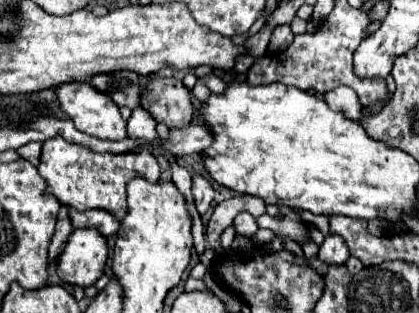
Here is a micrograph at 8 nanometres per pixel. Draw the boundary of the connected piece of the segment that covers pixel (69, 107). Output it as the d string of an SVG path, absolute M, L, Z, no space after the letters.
M64 83L56 89L56 97L60 101L62 111L74 121L76 129L98 139L124 139L126 137L126 121L120 115L120 109L110 101L110 95L98 93L98 89L92 89L90 83Z

